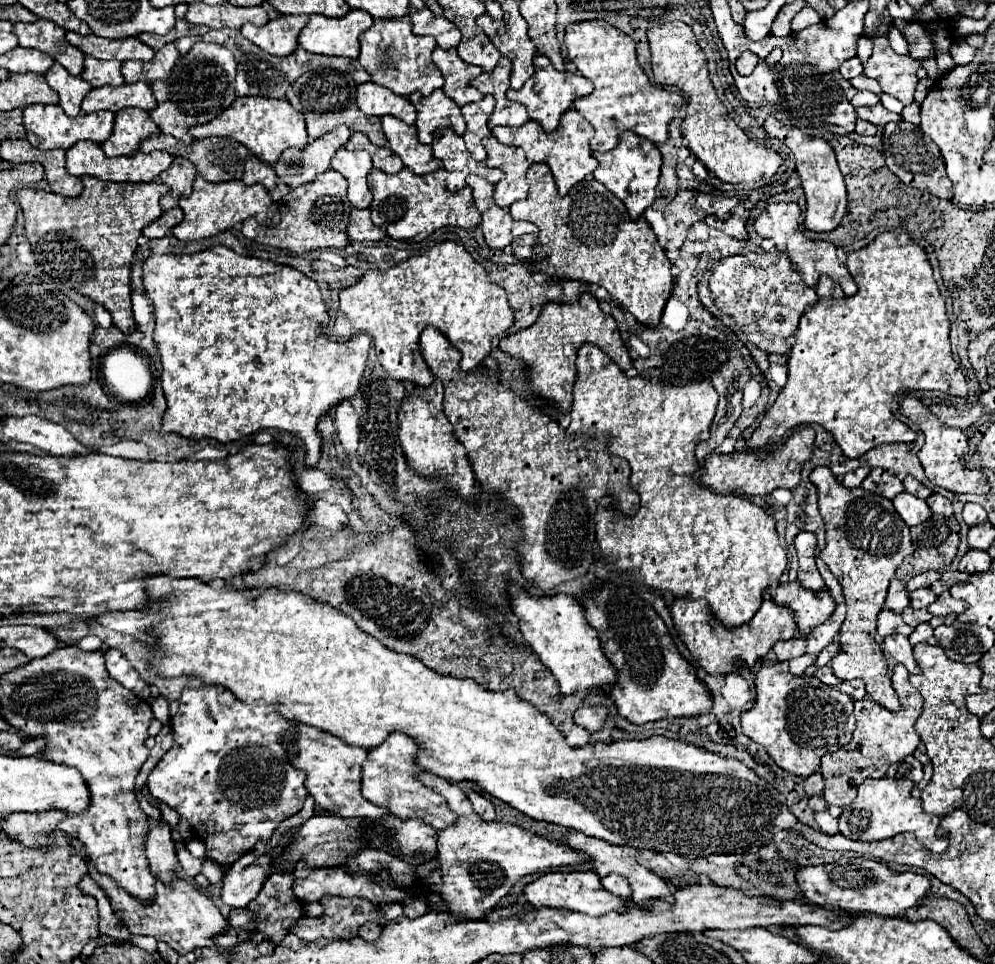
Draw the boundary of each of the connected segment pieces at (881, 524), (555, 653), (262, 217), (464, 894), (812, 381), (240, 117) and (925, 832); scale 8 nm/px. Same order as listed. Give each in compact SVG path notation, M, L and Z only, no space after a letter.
M815 467L811 481L819 491L819 511L825 519L825 549L819 553L823 563L835 575L843 589L847 603L847 617L839 631L841 651L831 659L831 669L841 681L861 679L867 687L867 695L881 707L897 713L899 699L891 687L887 675L887 659L877 643L875 623L883 609L887 587L895 569L901 565L907 553L913 551L911 535L905 521L897 515L893 503L881 495L869 493L861 487L849 489L839 483L827 467Z
M511 585L509 593L513 597L513 613L519 617L519 629L533 649L533 653L541 659L541 663L553 673L559 683L561 695L571 695L575 691L597 689L607 691L617 681L617 669L601 651L601 643L597 631L589 627L585 619L585 611L579 601L569 595L555 597L529 597L521 587Z
M197 175L193 193L189 197L179 199L179 207L185 213L185 219L173 227L173 235L181 241L199 241L213 237L231 229L237 223L243 223L247 217L255 217L259 225L277 225L279 209L271 201L269 193L261 185L245 185L243 181L225 181L225 183L209 183Z
M419 771L417 779L431 791L445 797L449 809L457 815L457 821L437 833L437 859L443 873L441 897L449 903L449 911L461 915L461 919L483 919L511 887L529 873L543 873L563 865L575 865L587 861L585 855L571 847L537 837L511 823L485 823L471 807L467 795L457 783L445 781L429 771Z
M881 233L871 245L847 255L847 269L853 273L859 291L853 297L847 297L827 275L819 279L815 287L819 301L815 307L803 313L795 331L795 345L787 361L787 385L781 389L777 401L771 405L747 441L751 451L765 451L775 445L789 429L815 423L833 435L845 457L857 459L883 443L915 441L915 433L905 423L901 423L891 409L894 395L901 387L935 389L959 397L967 395L967 381L951 357L945 301L939 295L933 269L923 247L917 243L903 245L897 233Z
M237 97L221 115L205 125L193 125L189 131L195 139L201 137L229 137L245 145L263 163L277 163L289 147L305 147L309 143L305 131L305 119L295 111L285 99L265 99L265 97Z
M865 779L851 805L847 805L839 817L841 835L857 841L881 841L897 833L913 833L929 851L943 853L949 846L948 838L937 836L939 817L927 815L921 807L921 799L911 795L913 783L909 779Z

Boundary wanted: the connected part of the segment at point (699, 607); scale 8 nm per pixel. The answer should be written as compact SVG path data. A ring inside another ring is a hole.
M677 599L671 607L671 615L675 621L675 629L679 639L687 645L691 657L711 675L727 675L737 673L745 675L745 669L751 671L781 639L791 639L797 633L797 621L795 613L789 607L779 607L771 599L765 599L755 613L755 617L737 629L725 629L717 619L713 619L709 607L703 603L703 599Z

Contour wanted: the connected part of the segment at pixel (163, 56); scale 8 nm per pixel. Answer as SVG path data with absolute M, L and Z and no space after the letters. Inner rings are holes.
M169 43L163 49L155 51L155 57L151 61L125 61L121 73L125 77L125 83L165 81L177 63L177 57L179 53L175 45Z

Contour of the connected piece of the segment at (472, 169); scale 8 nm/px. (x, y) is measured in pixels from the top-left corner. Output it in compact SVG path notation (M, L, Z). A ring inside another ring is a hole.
M439 129L433 137L433 155L441 159L443 167L449 171L447 177L447 189L449 191L461 191L465 187L465 179L471 173L477 173L481 177L487 175L489 167L483 163L477 163L469 151L465 149L463 137L453 133L451 129Z

